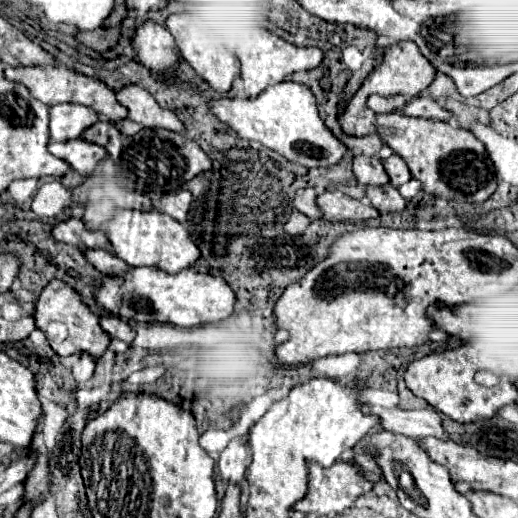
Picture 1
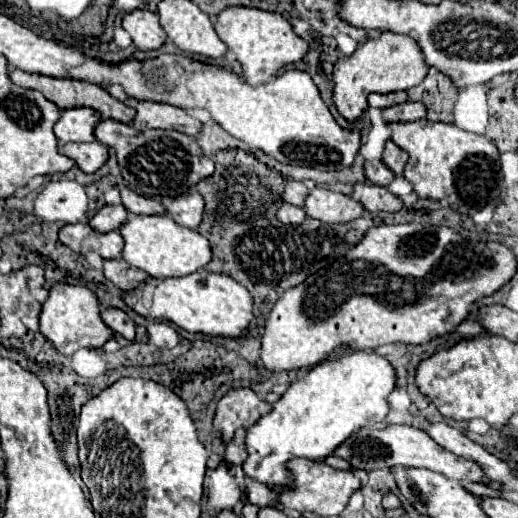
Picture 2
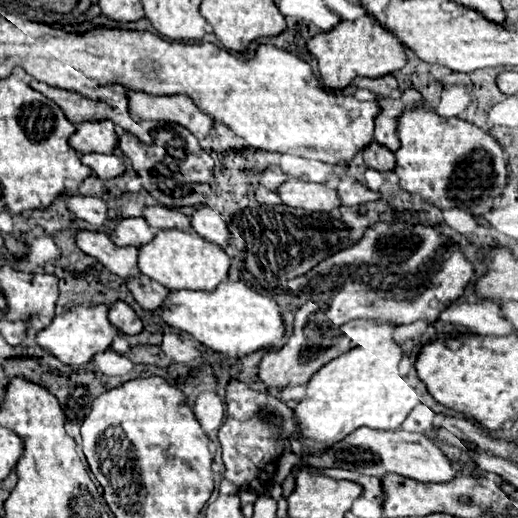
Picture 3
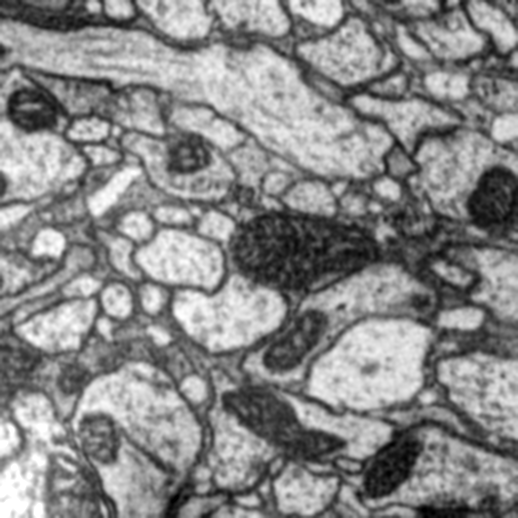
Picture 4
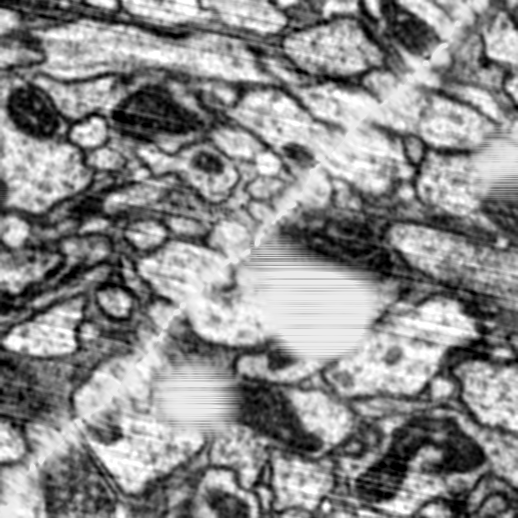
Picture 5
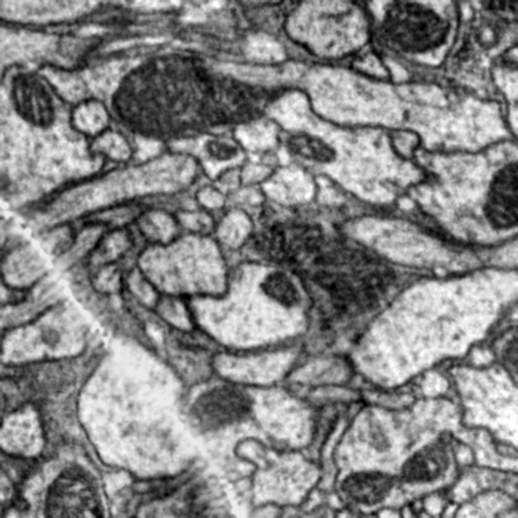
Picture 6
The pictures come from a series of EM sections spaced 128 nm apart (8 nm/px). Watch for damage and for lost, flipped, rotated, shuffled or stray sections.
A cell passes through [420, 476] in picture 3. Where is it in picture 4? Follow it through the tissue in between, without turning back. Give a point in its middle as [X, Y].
[253, 423]

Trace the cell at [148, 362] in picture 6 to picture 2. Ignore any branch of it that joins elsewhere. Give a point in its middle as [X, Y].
[140, 456]

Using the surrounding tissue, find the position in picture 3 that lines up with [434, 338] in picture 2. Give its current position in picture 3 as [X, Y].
[424, 328]

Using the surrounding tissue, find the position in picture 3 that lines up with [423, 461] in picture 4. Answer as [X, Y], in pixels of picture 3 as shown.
[433, 471]

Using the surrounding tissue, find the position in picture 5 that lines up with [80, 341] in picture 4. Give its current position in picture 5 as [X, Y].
[76, 346]

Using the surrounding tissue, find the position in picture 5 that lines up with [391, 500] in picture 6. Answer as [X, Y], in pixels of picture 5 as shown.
[401, 503]

